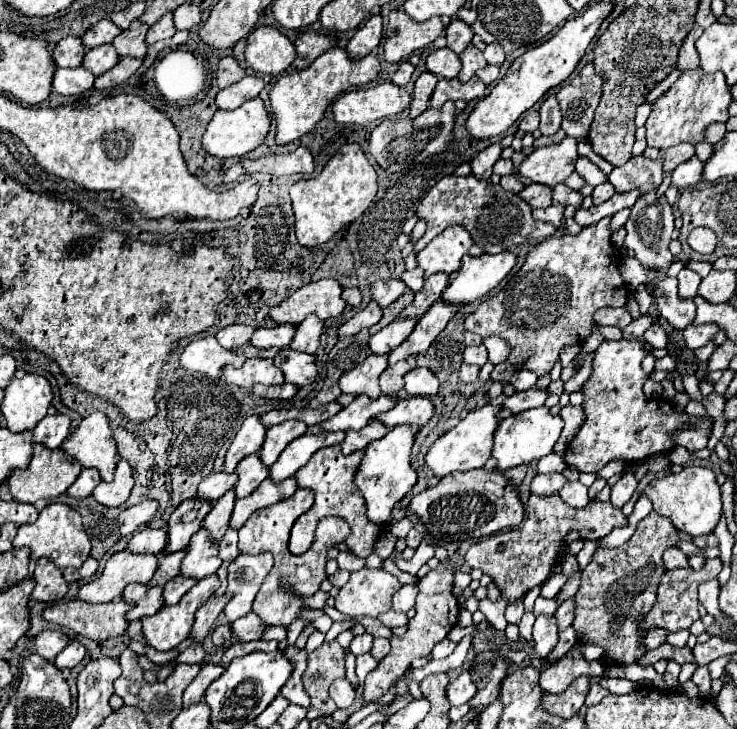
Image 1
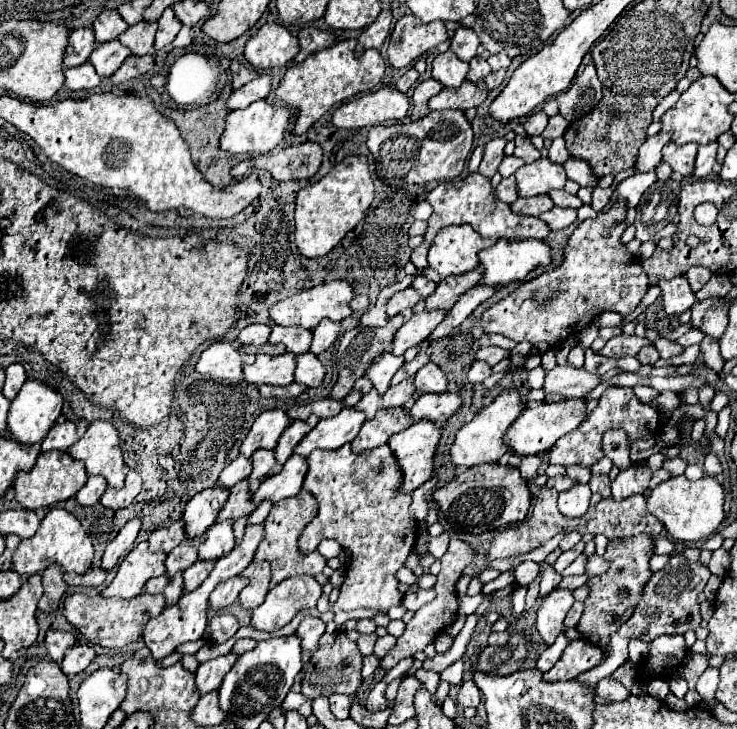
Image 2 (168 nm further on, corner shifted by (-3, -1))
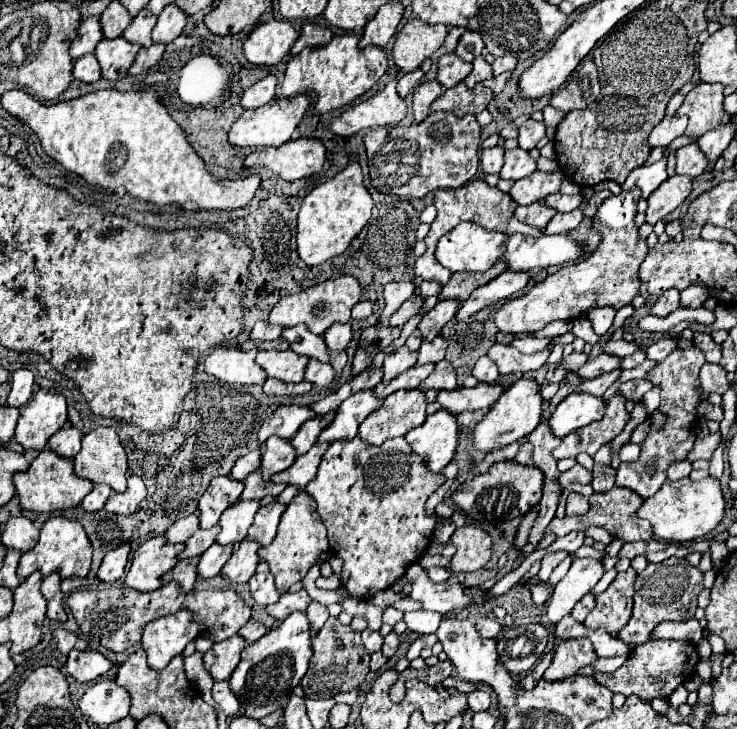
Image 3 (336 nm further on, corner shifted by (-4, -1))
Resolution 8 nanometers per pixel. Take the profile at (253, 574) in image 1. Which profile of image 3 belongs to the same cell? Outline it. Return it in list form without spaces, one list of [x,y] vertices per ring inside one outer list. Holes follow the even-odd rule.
[[[263,561],[257,565],[257,571],[255,571],[255,575],[251,577],[249,587],[251,587],[251,595],[255,597],[255,601],[257,601],[259,605],[263,605],[263,607],[279,601],[279,593],[277,593],[277,589],[275,589],[271,571],[269,571],[269,567],[267,567]]]

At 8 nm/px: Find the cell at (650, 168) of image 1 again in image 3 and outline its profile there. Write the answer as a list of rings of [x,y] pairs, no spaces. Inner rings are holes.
[[[663,117],[663,121],[653,129],[651,137],[649,137],[649,145],[651,147],[659,147],[659,145],[669,145],[673,139],[677,139],[679,135],[685,133],[687,127],[687,117]]]

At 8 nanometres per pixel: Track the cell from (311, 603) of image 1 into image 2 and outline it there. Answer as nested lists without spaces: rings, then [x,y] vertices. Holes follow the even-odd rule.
[[[310,575],[288,577],[274,587],[266,601],[252,611],[252,627],[274,633],[282,629],[304,607],[316,607],[322,595],[320,583]]]

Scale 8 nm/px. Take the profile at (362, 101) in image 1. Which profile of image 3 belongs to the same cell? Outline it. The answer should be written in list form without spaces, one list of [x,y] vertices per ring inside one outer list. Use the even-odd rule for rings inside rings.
[[[397,78],[391,81],[381,93],[369,97],[367,101],[349,107],[345,113],[341,113],[329,123],[329,129],[339,137],[349,137],[369,127],[399,125],[405,119],[407,107],[405,101],[395,91],[397,81]]]

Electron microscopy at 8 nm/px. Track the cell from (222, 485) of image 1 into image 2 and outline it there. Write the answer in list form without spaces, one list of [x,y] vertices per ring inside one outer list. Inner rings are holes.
[[[238,455],[238,459],[230,461],[230,463],[224,467],[224,471],[222,471],[220,477],[218,477],[218,485],[220,485],[220,487],[226,487],[226,489],[232,489],[238,481],[248,479],[250,471],[252,471],[250,459]]]

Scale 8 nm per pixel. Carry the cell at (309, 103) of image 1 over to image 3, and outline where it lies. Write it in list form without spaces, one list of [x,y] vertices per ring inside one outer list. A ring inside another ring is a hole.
[[[337,35],[319,49],[303,49],[303,53],[295,55],[287,63],[285,79],[281,85],[283,95],[293,97],[301,93],[311,93],[315,95],[315,111],[327,113],[345,107],[363,93],[367,93],[375,85],[375,81],[387,71],[387,55],[381,47],[375,45],[359,49],[359,39],[361,37],[357,35]]]

